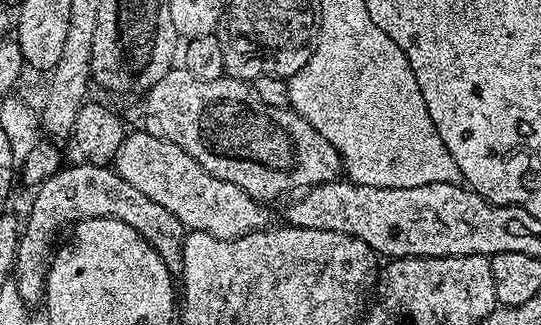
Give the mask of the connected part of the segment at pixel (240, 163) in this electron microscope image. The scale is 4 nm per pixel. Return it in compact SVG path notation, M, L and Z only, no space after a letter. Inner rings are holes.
M178 65L164 73L156 85L141 92L131 103L134 104L124 111L124 119L134 131L143 131L172 145L180 145L180 149L184 149L192 161L208 169L212 177L240 185L244 193L259 201L278 199L286 194L289 196L303 189L318 187L321 183L333 183L344 171L338 150L324 141L324 137L320 137L320 133L316 133L316 129L312 129L304 117L297 115L290 107L264 105L253 86L240 79L223 77L216 81L200 81L200 77L192 77L185 67Z

